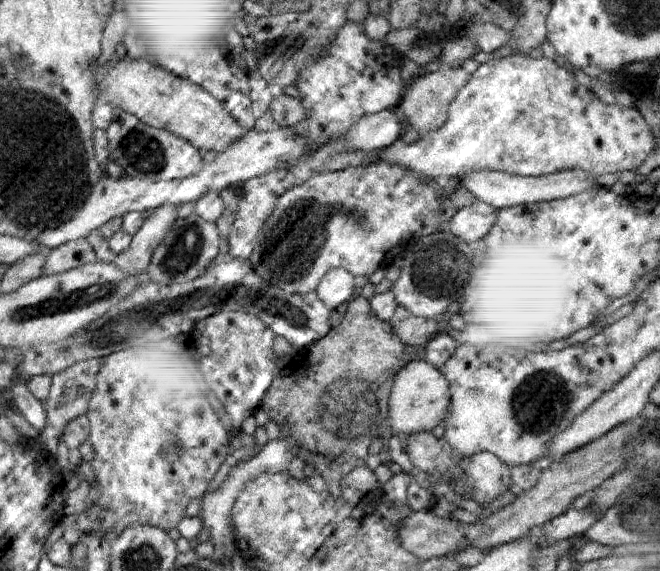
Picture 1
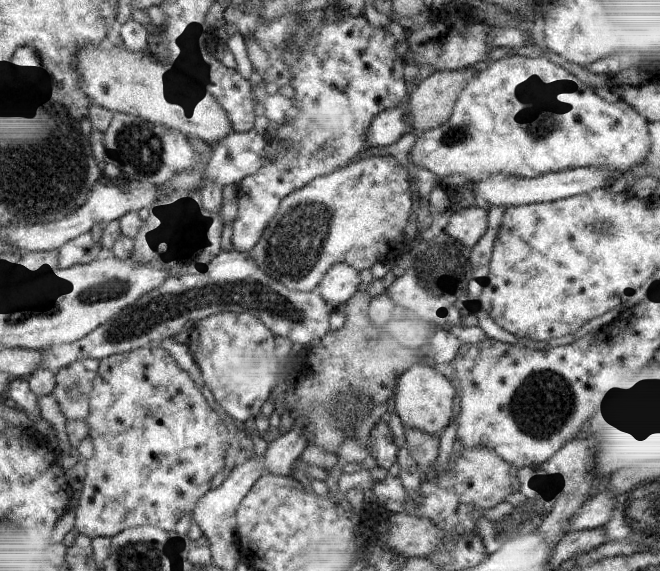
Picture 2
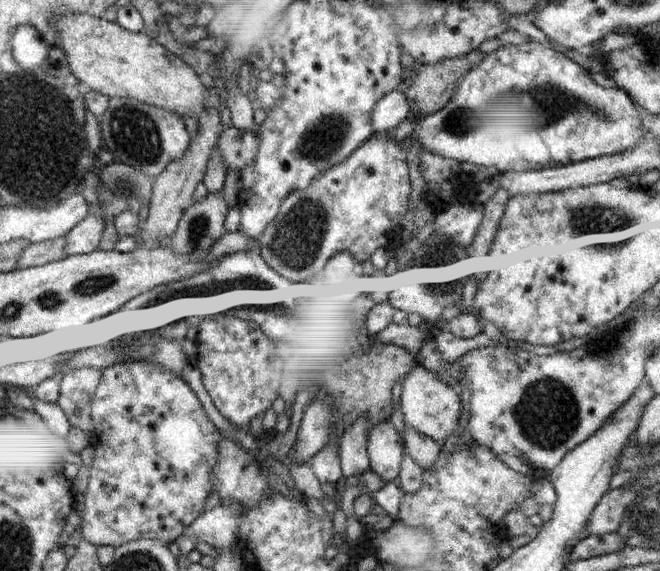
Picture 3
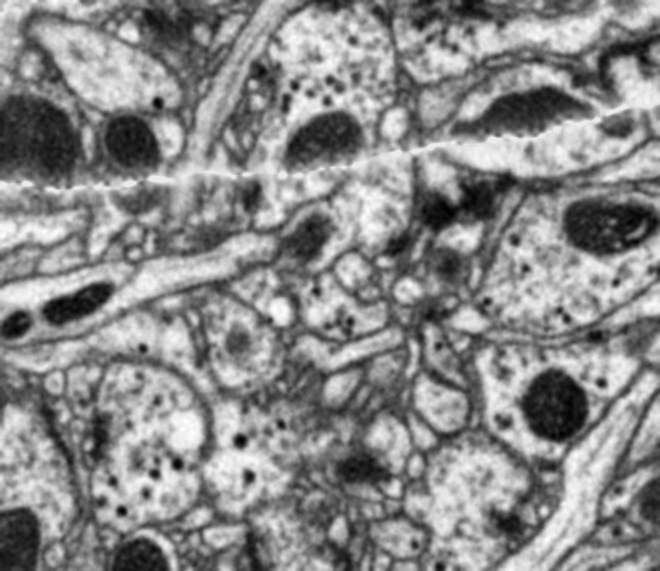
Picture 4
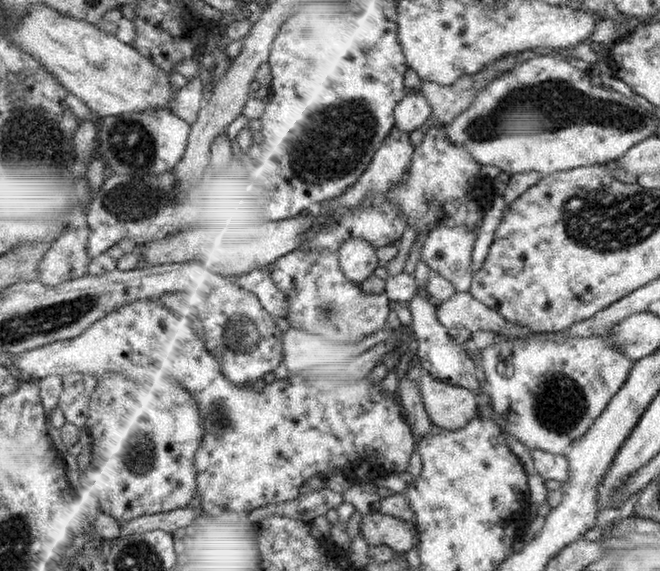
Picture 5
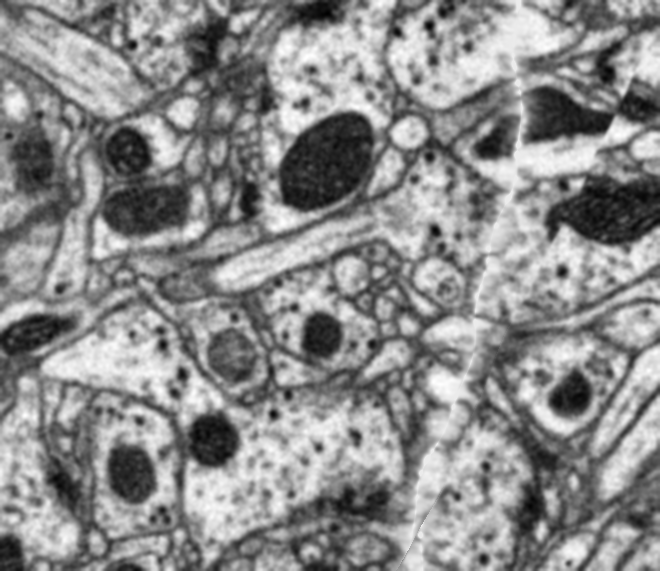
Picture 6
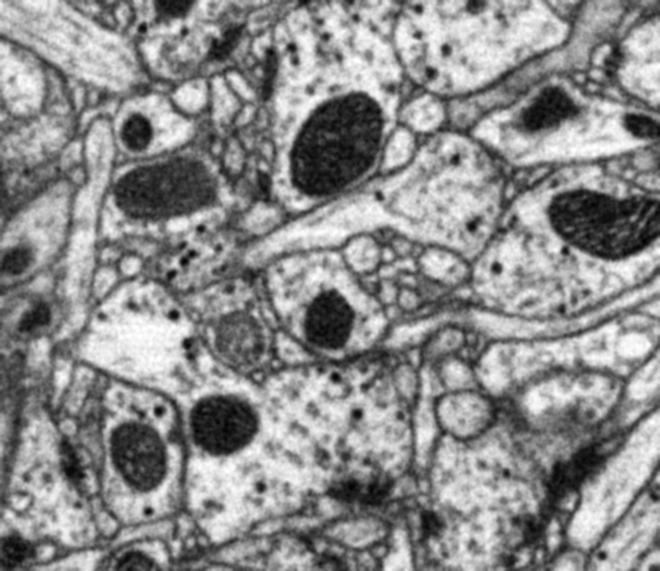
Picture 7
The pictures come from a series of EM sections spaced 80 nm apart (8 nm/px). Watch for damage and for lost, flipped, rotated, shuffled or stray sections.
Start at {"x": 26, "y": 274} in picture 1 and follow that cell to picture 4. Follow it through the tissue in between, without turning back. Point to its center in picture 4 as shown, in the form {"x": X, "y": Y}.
{"x": 66, "y": 257}

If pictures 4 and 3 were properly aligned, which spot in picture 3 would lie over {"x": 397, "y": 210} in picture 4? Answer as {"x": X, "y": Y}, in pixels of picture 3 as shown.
{"x": 390, "y": 200}

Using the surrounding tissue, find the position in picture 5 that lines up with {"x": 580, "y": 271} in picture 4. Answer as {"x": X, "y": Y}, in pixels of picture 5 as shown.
{"x": 578, "y": 267}

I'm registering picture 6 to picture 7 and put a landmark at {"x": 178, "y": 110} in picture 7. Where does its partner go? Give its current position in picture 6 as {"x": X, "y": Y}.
{"x": 171, "y": 126}

